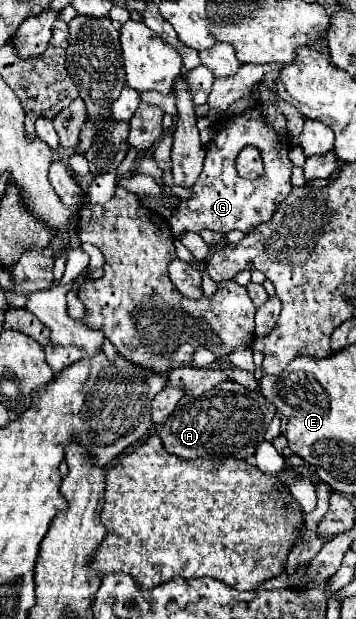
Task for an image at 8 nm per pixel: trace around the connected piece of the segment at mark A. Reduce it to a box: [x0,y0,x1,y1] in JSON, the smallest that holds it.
[155,380,277,460]

